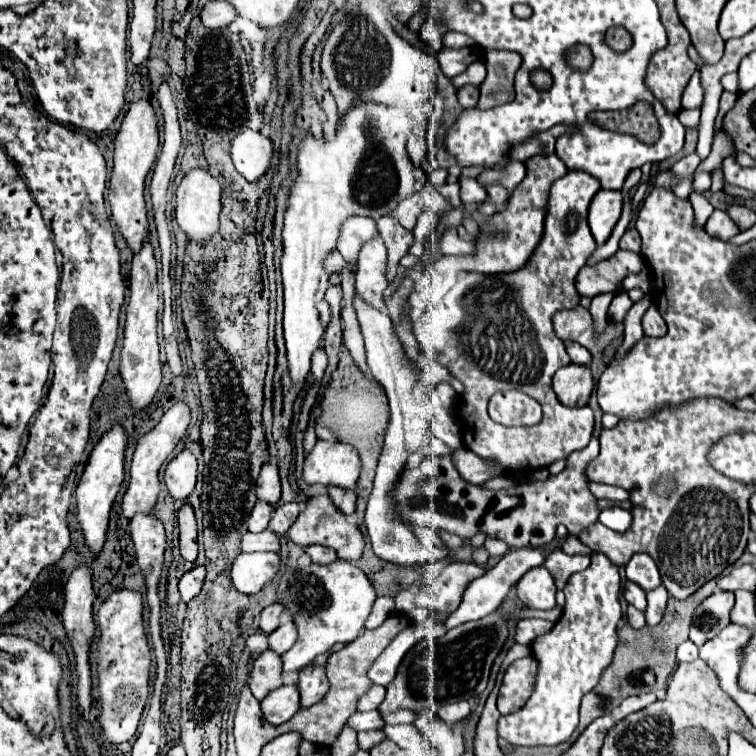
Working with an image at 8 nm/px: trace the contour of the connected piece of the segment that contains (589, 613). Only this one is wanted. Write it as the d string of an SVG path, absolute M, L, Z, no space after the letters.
M592 553L588 569L574 573L564 587L566 605L560 621L546 635L532 643L532 653L540 663L536 687L528 703L510 715L500 717L498 735L512 745L558 745L570 739L578 727L582 697L596 687L600 673L612 661L616 649L616 625L622 619L618 567L602 553Z

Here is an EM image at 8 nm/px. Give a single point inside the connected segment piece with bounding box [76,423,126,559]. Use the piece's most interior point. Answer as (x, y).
(100, 482)

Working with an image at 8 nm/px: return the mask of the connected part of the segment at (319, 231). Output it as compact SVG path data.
M356 103L348 113L338 119L334 137L326 139L324 135L308 133L298 147L298 177L294 179L290 193L288 193L288 209L284 215L284 253L280 259L282 271L282 285L284 285L284 337L288 349L288 371L292 381L302 387L304 379L310 373L310 357L320 345L324 329L318 321L316 303L324 299L328 289L328 273L324 271L322 263L328 251L336 247L336 237L340 225L350 215L364 215L378 219L392 211L404 197L414 193L414 165L406 151L406 119L402 109L376 105L376 103Z

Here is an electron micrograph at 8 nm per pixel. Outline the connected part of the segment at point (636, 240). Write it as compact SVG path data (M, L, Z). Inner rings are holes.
M634 227L626 229L626 233L622 235L622 239L620 239L620 249L640 253L640 235L638 235L638 231L636 231Z

